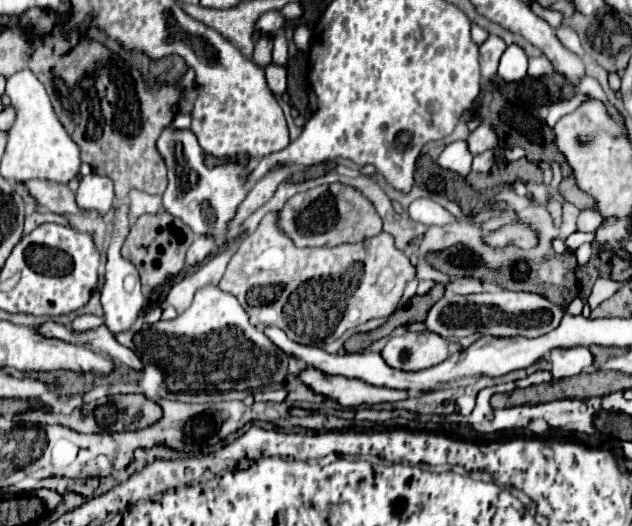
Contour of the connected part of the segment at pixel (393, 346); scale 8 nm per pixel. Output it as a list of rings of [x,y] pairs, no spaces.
[[[407,332],[391,336],[385,344],[383,360],[397,370],[425,370],[441,364],[447,352],[447,340],[435,332]]]

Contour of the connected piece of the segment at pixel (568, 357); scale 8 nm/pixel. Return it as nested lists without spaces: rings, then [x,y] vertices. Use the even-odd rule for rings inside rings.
[[[587,346],[551,350],[551,366],[553,366],[551,372],[555,380],[581,374],[591,364],[593,364],[593,356]]]

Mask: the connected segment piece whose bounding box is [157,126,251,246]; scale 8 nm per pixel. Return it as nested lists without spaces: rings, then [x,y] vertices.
[[[165,126],[157,138],[157,152],[169,170],[169,186],[163,194],[163,206],[167,212],[181,218],[195,236],[213,236],[217,246],[223,246],[229,236],[229,224],[251,190],[251,168],[239,160],[229,160],[225,164],[217,164],[215,168],[207,168],[203,164],[203,150],[197,136],[189,128],[177,130],[173,126]]]

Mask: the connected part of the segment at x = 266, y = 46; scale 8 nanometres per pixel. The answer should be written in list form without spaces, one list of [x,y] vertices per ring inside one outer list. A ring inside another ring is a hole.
[[[261,38],[257,44],[255,44],[255,54],[253,54],[255,62],[265,68],[269,62],[271,62],[271,42],[267,38]]]

